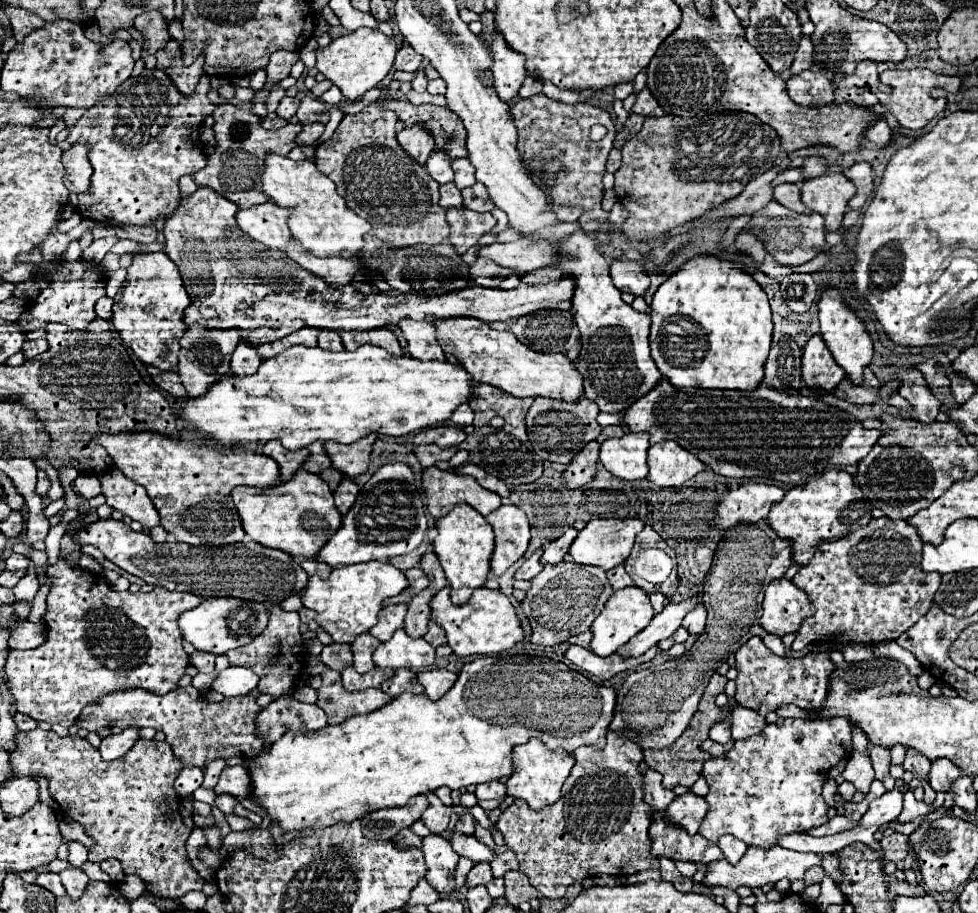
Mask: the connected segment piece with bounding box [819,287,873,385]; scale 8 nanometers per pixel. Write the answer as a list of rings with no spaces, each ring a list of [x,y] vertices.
[[[829,287],[821,291],[821,301],[819,301],[819,323],[821,323],[821,337],[825,341],[825,345],[829,347],[829,351],[833,353],[835,361],[845,369],[847,377],[853,383],[861,383],[863,381],[863,369],[871,363],[871,355],[873,355],[873,341],[867,333],[865,323],[859,319],[857,311],[851,309],[849,305],[845,305],[845,299],[841,295],[839,289]]]

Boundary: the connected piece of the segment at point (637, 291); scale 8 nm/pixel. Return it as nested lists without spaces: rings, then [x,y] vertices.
[[[615,259],[611,263],[611,277],[621,291],[629,291],[633,295],[643,295],[649,287],[649,277],[637,261]]]

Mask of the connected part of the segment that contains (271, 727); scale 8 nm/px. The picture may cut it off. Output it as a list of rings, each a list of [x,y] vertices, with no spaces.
[[[279,697],[271,701],[255,719],[255,731],[265,745],[275,743],[287,731],[317,731],[323,727],[327,727],[325,711],[293,697]]]

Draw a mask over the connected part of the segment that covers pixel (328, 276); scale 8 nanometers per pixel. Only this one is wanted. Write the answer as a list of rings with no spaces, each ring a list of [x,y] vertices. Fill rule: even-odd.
[[[291,241],[287,251],[289,259],[293,259],[297,265],[307,269],[309,273],[325,279],[329,287],[343,287],[349,285],[359,271],[359,265],[349,259],[339,259],[339,257],[315,257],[309,251],[305,251],[297,241]]]

